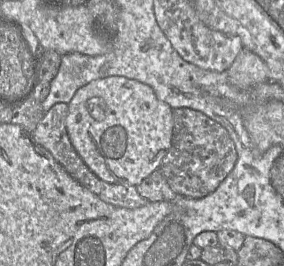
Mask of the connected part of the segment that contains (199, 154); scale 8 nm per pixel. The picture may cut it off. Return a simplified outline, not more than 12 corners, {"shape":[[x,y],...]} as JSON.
{"shape":[[173,109],[158,169],[178,196],[202,198],[232,171],[222,125]]}

